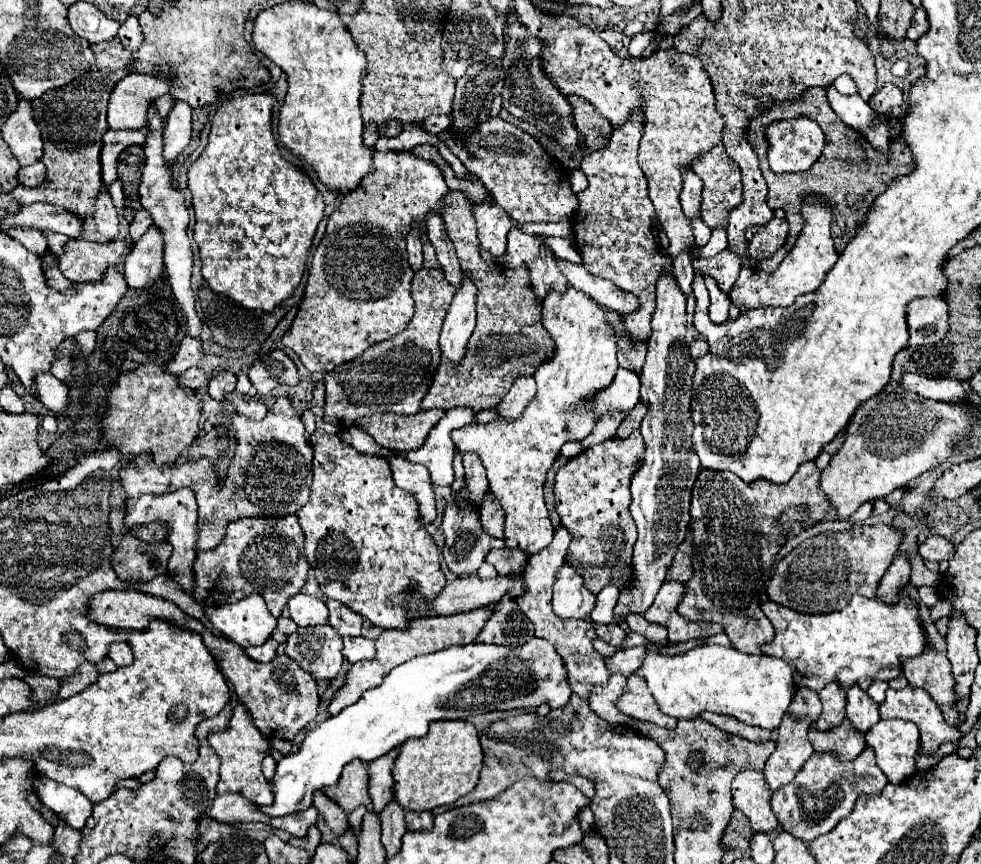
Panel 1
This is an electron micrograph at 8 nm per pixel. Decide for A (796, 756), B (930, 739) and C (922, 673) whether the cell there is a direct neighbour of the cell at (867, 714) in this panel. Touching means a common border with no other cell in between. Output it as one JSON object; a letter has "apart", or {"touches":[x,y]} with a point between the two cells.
{"A":"apart","B":{"touches":[879,713]},"C":"apart"}

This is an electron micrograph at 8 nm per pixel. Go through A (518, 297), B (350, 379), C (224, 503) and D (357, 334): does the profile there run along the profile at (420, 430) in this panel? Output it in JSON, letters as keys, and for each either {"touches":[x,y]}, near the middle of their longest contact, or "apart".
{"A":{"touches":[433,408]},"B":{"touches":[388,413]},"C":"apart","D":"apart"}

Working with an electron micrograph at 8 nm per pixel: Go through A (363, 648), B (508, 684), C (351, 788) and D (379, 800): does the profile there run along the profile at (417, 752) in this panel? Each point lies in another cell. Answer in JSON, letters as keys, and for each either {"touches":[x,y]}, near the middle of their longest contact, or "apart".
{"A":"apart","B":{"touches":[432,722]},"C":"apart","D":{"touches":[392,770]}}

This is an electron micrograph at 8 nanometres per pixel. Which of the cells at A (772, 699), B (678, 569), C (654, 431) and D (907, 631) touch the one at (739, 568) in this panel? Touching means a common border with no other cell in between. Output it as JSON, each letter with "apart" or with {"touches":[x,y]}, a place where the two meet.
{"A":{"touches":[743,651]},"B":{"touches":[691,559]},"C":{"touches":[691,501]},"D":{"touches":[770,623]}}

